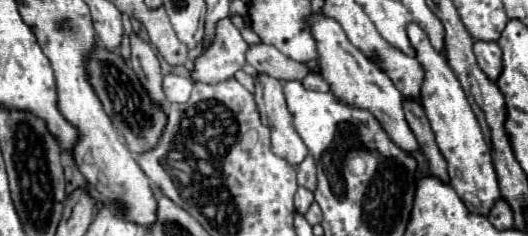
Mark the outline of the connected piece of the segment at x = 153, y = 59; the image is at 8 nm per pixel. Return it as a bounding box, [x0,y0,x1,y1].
[130,33,168,107]

